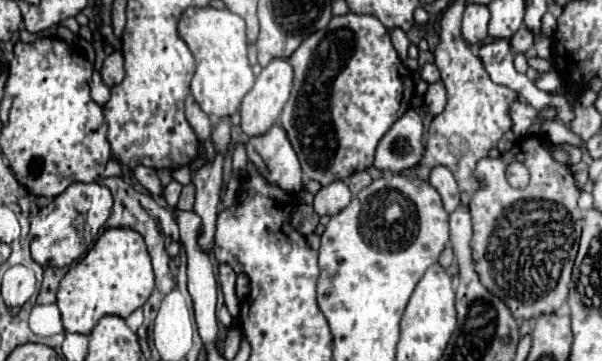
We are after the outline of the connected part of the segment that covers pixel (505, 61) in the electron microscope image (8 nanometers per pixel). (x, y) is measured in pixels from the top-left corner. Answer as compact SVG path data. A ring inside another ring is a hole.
M492 40L492 42L484 44L478 52L478 58L484 62L484 68L486 68L488 76L492 78L492 82L516 90L536 110L554 108L556 120L570 126L570 122L574 120L572 102L568 102L562 92L548 94L548 92L538 90L534 86L534 82L530 82L526 78L526 74L518 74L512 64L514 54L512 54L512 48L508 46L508 40Z

